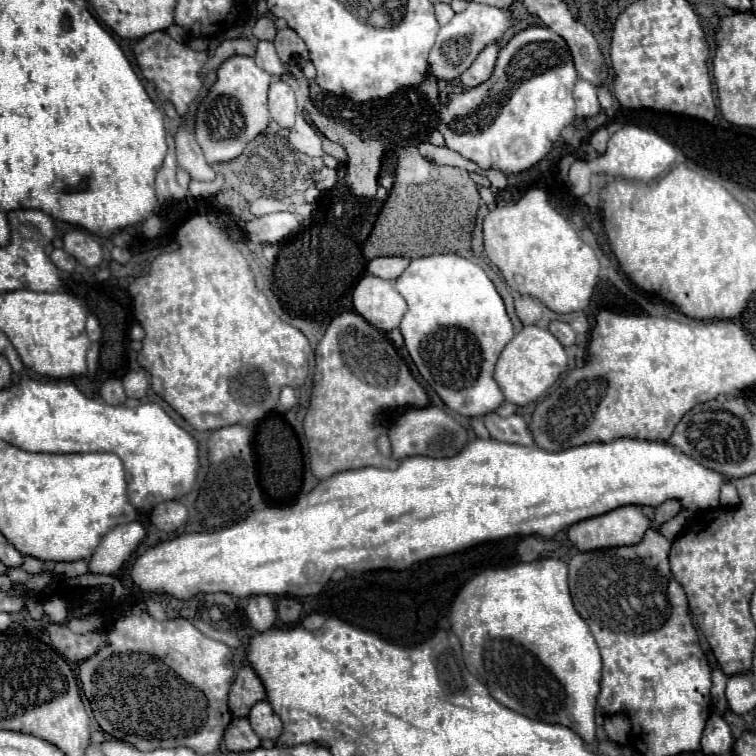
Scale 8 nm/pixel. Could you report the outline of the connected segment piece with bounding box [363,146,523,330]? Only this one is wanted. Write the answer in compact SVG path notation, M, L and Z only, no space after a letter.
M407 146L407 148L401 148L399 152L403 152L403 156L407 156L407 160L403 160L403 164L399 164L399 158L397 158L397 176L395 176L395 184L393 184L393 190L383 206L383 210L379 212L377 216L377 224L373 226L373 232L371 236L367 238L365 242L365 248L363 248L363 254L367 260L373 260L373 258L379 258L379 256L403 256L403 258L421 258L421 256L433 256L433 254L459 254L467 260L475 260L477 264L483 266L483 270L491 276L495 288L499 288L499 294L503 296L505 304L507 304L507 314L511 316L511 322L515 326L515 330L521 330L523 324L521 320L517 318L515 314L515 308L513 308L513 296L509 292L509 286L505 284L505 280L501 278L499 272L495 272L489 264L485 264L483 260L475 258L473 250L471 250L471 234L473 234L473 228L475 228L475 216L477 216L477 210L479 210L479 202L481 202L481 196L479 196L479 184L475 184L471 178L469 178L469 172L463 170L463 168L455 168L455 166L441 166L441 164L433 164L425 158L421 158L421 154L417 152L415 146Z

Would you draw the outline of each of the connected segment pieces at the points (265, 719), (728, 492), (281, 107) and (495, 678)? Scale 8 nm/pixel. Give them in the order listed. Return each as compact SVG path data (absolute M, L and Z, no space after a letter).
M261 700L259 704L255 704L249 712L249 722L251 722L251 728L255 730L255 734L259 738L269 738L269 740L277 740L281 730L283 730L283 724L281 724L281 718L273 712L273 708L269 706L267 700Z
M729 480L727 484L723 484L721 488L721 498L723 498L723 506L727 508L735 508L739 504L739 496L737 496L737 490L735 490L735 484Z
M275 80L269 86L269 112L271 118L281 128L291 128L295 124L297 104L295 104L295 94L287 82Z
M539 558L535 562L519 562L507 568L487 568L481 574L477 574L475 578L471 578L461 588L461 592L457 594L453 606L451 606L451 630L459 636L461 640L461 648L463 648L463 660L467 670L479 678L491 692L491 696L501 702L503 706L533 718L533 720L541 720L541 722L549 722L549 724L563 724L567 728L571 728L583 742L593 742L595 740L595 704L597 704L597 694L599 694L599 684L601 684L601 654L599 648L595 644L595 638L591 636L591 630L587 626L587 622L579 616L579 612L573 606L571 594L569 594L569 586L567 586L567 564L559 558Z

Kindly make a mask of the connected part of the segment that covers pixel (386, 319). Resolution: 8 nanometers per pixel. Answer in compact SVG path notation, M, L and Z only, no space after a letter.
M367 274L353 290L355 310L375 328L389 332L399 326L407 312L407 302L391 280Z

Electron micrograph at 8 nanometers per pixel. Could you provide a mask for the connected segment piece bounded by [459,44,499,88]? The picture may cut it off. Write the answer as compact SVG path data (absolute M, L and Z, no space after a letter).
M495 44L487 46L487 48L477 56L477 60L461 74L459 80L463 82L463 86L465 86L465 88L473 88L473 86L483 84L483 82L491 76L493 68L495 68L497 54L499 54L499 48L497 48Z

